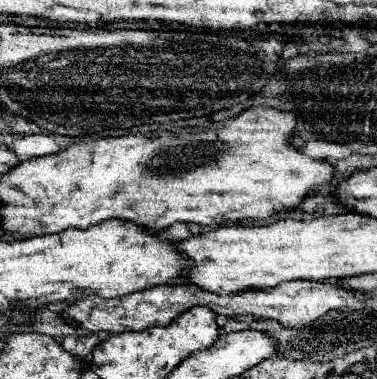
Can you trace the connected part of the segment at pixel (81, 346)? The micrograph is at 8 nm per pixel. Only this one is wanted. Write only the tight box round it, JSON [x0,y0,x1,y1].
[61,334,101,360]

